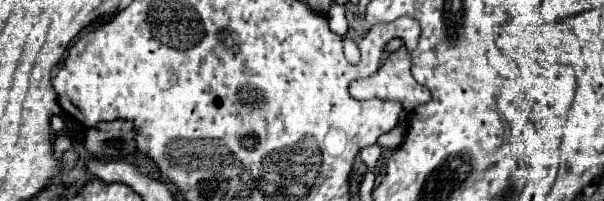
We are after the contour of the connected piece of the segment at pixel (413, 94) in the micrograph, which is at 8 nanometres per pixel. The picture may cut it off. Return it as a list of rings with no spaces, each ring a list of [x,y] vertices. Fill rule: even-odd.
[[[407,47],[393,51],[387,61],[379,67],[375,77],[355,81],[351,85],[351,95],[355,99],[393,99],[403,103],[407,111],[427,103],[427,89],[419,85],[411,75],[411,65],[407,63]]]

